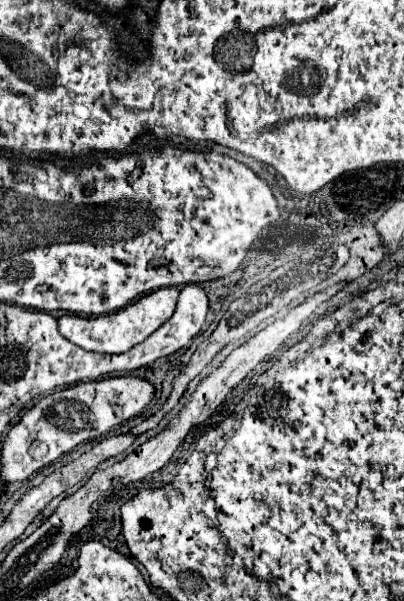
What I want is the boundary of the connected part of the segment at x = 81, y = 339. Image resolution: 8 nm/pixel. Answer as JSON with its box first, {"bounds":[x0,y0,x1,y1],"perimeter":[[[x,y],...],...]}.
{"bounds":[58,288,178,354],"perimeter":[[[160,288],[152,294],[146,294],[138,298],[136,302],[128,304],[126,308],[108,314],[108,316],[98,316],[98,318],[84,318],[84,316],[74,316],[66,314],[58,318],[58,332],[68,338],[70,342],[82,346],[84,350],[92,352],[108,352],[108,354],[120,354],[130,350],[132,346],[140,344],[144,338],[148,338],[162,322],[166,322],[176,308],[176,298],[178,298],[178,288]]]}

